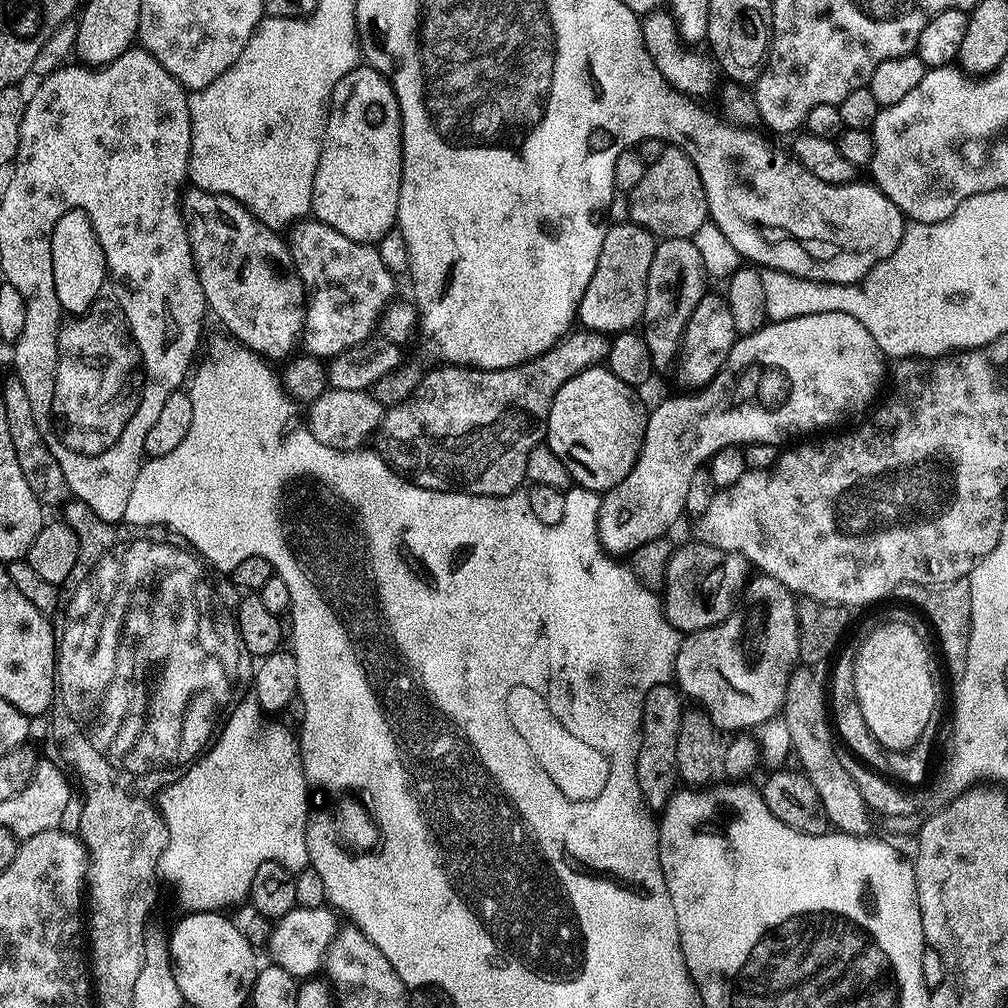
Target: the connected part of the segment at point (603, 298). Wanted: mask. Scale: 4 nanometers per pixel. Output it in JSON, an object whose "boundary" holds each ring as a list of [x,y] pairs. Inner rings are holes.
{"boundary":[[[625,222],[612,224],[602,238],[602,254],[594,266],[590,286],[582,294],[578,320],[585,328],[605,334],[635,329],[644,319],[646,278],[650,278],[650,262],[654,262],[657,237],[642,226]]]}

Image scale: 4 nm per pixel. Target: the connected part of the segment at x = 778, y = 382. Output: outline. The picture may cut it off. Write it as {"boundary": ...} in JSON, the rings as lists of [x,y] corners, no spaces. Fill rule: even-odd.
{"boundary":[[[835,312],[834,314],[806,314],[802,318],[777,320],[765,324],[763,328],[759,328],[757,332],[752,332],[748,336],[740,336],[730,350],[724,367],[721,368],[719,374],[705,388],[693,391],[691,394],[680,394],[684,396],[672,396],[669,400],[662,401],[656,409],[653,407],[649,411],[646,430],[644,431],[644,445],[640,448],[640,453],[630,470],[630,474],[626,474],[626,478],[622,478],[622,482],[618,482],[618,486],[614,486],[603,493],[600,501],[596,530],[600,536],[601,547],[613,557],[624,558],[635,552],[638,546],[642,546],[651,540],[661,539],[665,535],[664,531],[679,518],[680,512],[683,513],[685,511],[684,503],[686,502],[686,490],[690,490],[690,478],[694,478],[697,468],[707,465],[708,459],[718,450],[722,450],[731,444],[747,446],[757,444],[758,442],[780,446],[783,445],[783,440],[788,440],[791,436],[804,438],[807,437],[804,436],[807,432],[812,432],[815,428],[824,428],[827,424],[838,423],[843,418],[844,411],[851,406],[852,400],[856,400],[858,407],[866,407],[875,398],[876,391],[879,390],[884,376],[886,380],[884,363],[886,363],[886,357],[880,351],[878,342],[874,342],[874,338],[870,338],[870,330],[866,330],[866,326],[862,326],[862,322],[858,322],[858,318],[850,318],[850,314],[842,314],[841,312]]]}

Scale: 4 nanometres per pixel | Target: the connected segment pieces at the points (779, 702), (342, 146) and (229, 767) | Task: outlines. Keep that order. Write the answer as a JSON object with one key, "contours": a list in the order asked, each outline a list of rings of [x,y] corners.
{"contours":[[[[756,574],[747,581],[742,593],[742,603],[723,622],[712,628],[689,632],[681,639],[676,655],[674,680],[687,699],[689,696],[692,702],[708,713],[716,729],[724,731],[725,728],[732,732],[730,734],[740,734],[745,731],[743,728],[759,728],[783,709],[788,679],[797,667],[799,658],[796,600],[793,593],[782,586],[782,582]]],[[[357,66],[353,72],[341,78],[332,95],[328,124],[324,127],[324,143],[314,174],[311,215],[338,230],[338,234],[346,234],[346,238],[354,242],[373,246],[379,244],[387,232],[397,227],[396,211],[403,161],[404,130],[400,123],[400,103],[392,88],[392,81],[381,69]]],[[[248,699],[248,704],[239,704],[233,712],[236,716],[232,715],[232,713],[228,716],[228,719],[232,721],[232,728],[219,729],[217,736],[220,737],[217,738],[216,745],[213,746],[212,744],[199,759],[193,760],[192,765],[182,775],[173,779],[158,796],[158,812],[159,815],[163,816],[168,827],[168,845],[160,859],[158,872],[162,877],[163,883],[165,880],[176,891],[176,900],[184,907],[183,911],[185,913],[220,912],[221,910],[228,910],[224,908],[232,910],[237,906],[243,905],[248,899],[250,882],[254,882],[254,870],[258,870],[258,866],[262,866],[266,862],[278,862],[278,866],[282,866],[287,872],[293,874],[309,867],[308,851],[306,850],[306,826],[308,825],[310,793],[308,783],[304,777],[304,767],[300,761],[300,742],[297,733],[293,729],[291,732],[290,729],[283,728],[280,724],[275,724],[272,721],[275,719],[266,715],[257,700]]]]}

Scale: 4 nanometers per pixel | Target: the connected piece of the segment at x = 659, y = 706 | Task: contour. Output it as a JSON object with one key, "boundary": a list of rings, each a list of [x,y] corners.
{"boundary":[[[671,683],[659,684],[654,686],[654,690],[650,690],[650,694],[646,694],[642,706],[636,773],[638,774],[638,790],[642,790],[642,798],[652,810],[663,810],[668,805],[673,792],[678,788],[676,747],[682,711],[680,700],[682,701],[681,693]]]}

